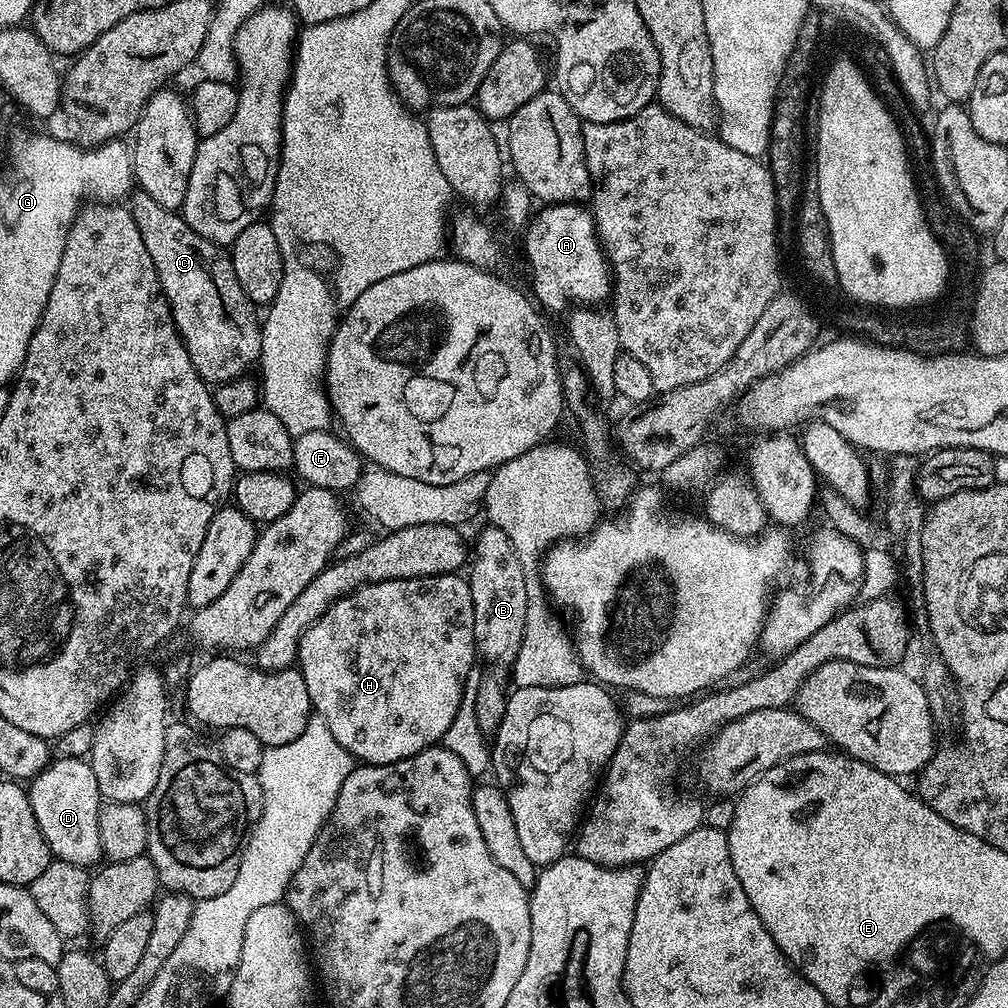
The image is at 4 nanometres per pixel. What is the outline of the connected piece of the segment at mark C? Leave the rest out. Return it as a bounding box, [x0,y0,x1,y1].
[130,190,262,386]

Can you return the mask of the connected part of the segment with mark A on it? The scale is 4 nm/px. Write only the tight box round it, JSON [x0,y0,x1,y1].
[524,203,614,313]

